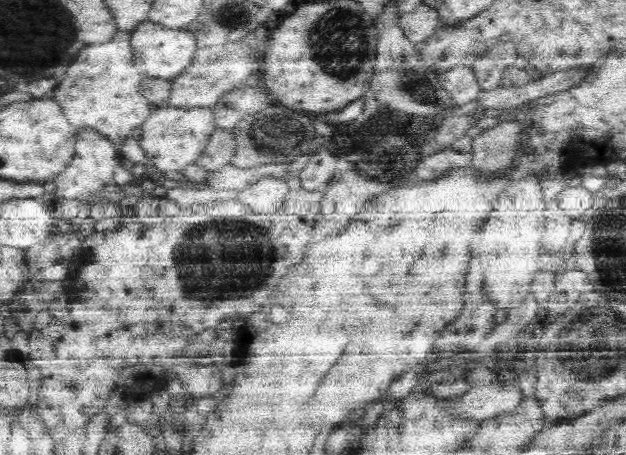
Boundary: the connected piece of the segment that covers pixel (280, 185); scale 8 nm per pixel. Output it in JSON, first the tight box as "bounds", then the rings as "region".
{"bounds":[240,177,290,213],"region":[[[265,177],[240,191],[243,201],[254,213],[270,213],[290,193],[290,185],[280,178]]]}

